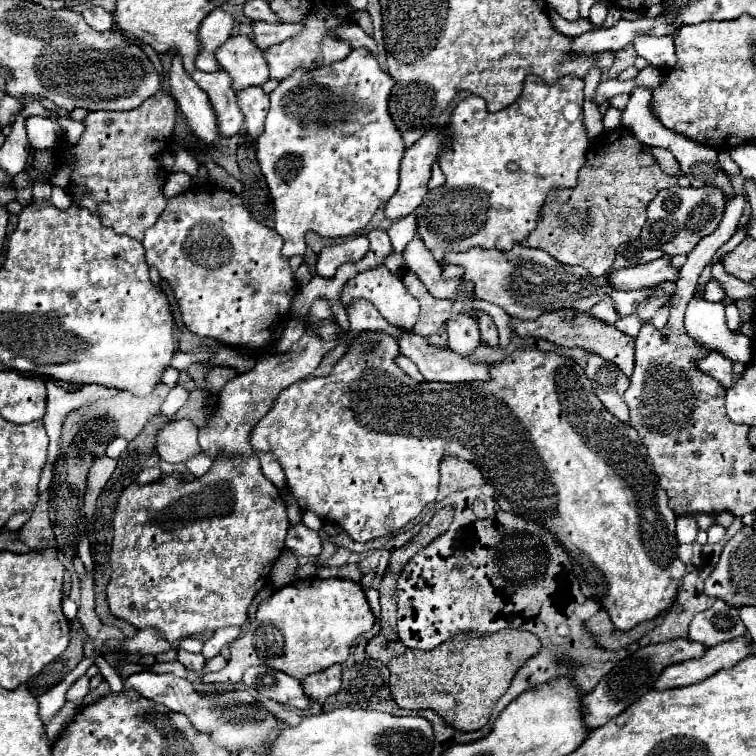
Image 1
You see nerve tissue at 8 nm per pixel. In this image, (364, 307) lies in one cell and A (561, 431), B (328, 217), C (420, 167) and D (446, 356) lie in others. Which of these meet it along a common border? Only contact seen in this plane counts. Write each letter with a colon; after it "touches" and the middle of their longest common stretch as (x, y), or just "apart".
A: touches (376, 330)
B: apart
C: apart
D: touches (398, 332)

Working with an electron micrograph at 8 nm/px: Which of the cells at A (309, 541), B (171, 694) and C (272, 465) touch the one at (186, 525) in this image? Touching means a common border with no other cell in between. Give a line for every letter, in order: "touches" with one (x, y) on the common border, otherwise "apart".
A: touches (285, 536)
B: apart
C: touches (265, 475)

